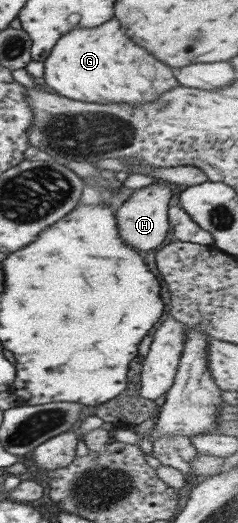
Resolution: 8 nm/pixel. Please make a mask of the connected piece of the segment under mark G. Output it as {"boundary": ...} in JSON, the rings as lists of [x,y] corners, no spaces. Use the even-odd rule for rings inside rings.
{"boundary":[[[111,18],[101,26],[75,28],[60,36],[43,61],[43,80],[56,94],[95,104],[127,104],[136,106],[157,100],[163,92],[177,86],[171,70],[137,48]]]}

